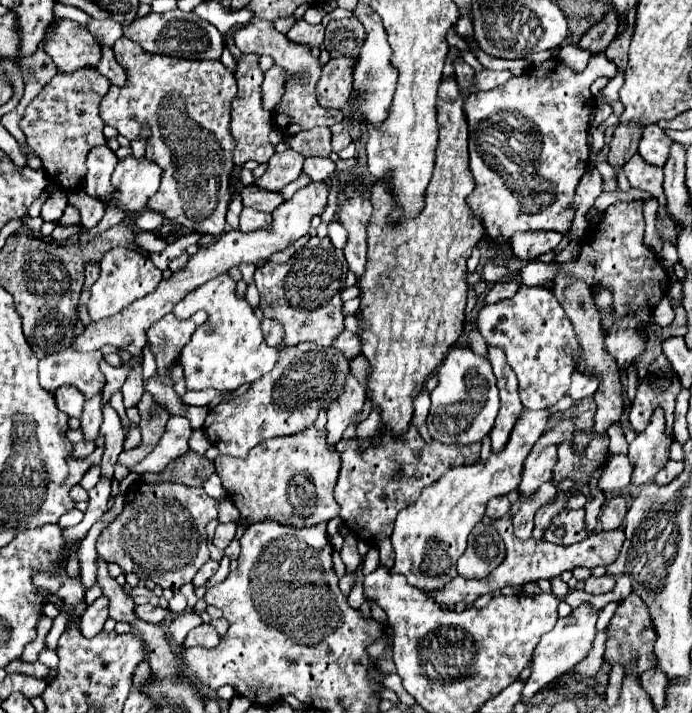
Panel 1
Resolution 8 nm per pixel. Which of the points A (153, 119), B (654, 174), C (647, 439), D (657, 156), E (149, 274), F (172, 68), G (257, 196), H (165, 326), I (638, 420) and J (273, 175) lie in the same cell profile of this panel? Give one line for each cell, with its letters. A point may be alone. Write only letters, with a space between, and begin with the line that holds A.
A F
B
C
D
E
G
H
I
J

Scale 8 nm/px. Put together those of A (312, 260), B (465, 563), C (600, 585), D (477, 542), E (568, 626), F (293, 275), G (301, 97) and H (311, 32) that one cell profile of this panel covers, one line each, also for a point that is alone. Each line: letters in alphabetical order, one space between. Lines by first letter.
A F
B D
C
E
G
H

